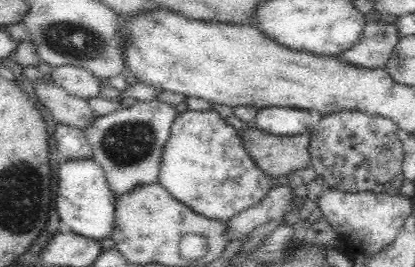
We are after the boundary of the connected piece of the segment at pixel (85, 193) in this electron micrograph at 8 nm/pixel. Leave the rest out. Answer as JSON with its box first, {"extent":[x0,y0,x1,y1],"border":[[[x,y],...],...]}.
{"extent":[54,159,114,241],"border":[[[69,159],[58,166],[58,192],[54,194],[55,207],[64,230],[79,236],[101,241],[111,238],[114,229],[114,193],[106,181],[106,173],[94,162]]]}

